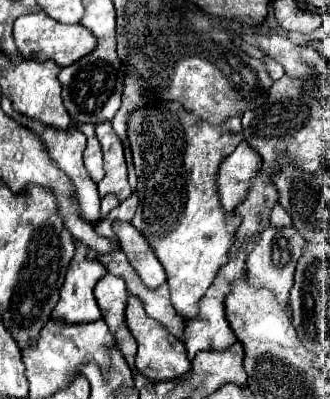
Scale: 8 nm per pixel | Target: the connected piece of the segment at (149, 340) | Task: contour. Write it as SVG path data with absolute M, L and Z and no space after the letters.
M129 294L125 318L127 318L127 326L129 326L131 334L135 336L137 344L139 344L135 364L143 376L147 376L151 380L171 380L171 378L185 374L191 368L191 362L187 358L187 348L181 344L181 340L175 338L173 334L169 334L169 330L161 322L149 318L143 308L143 302L133 294Z

